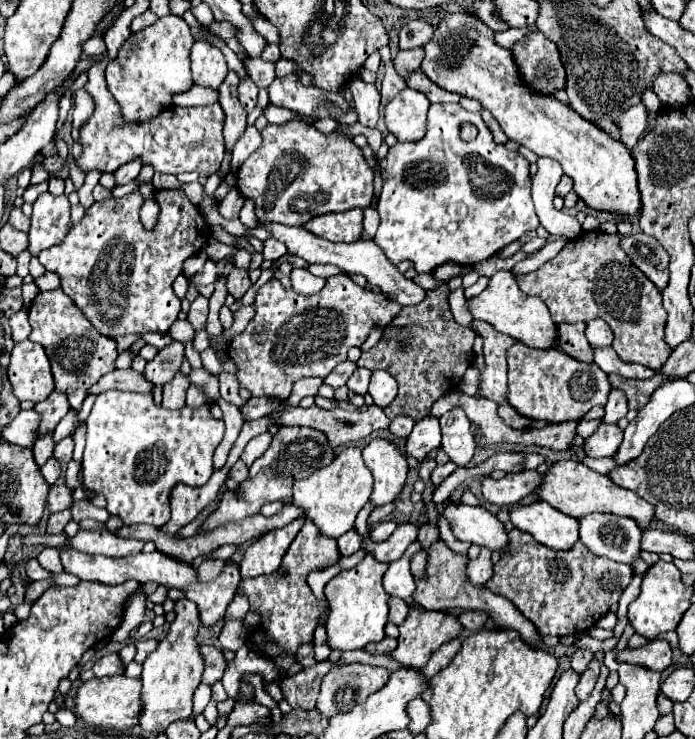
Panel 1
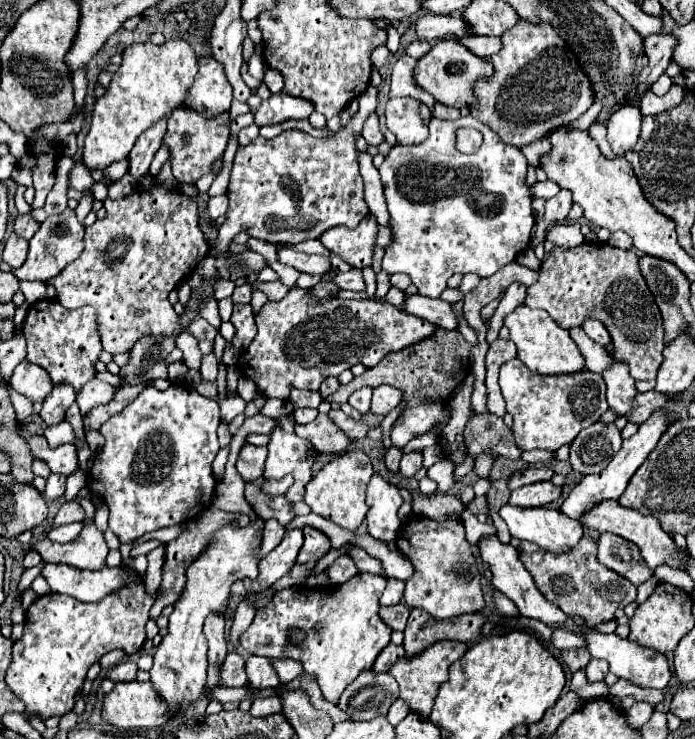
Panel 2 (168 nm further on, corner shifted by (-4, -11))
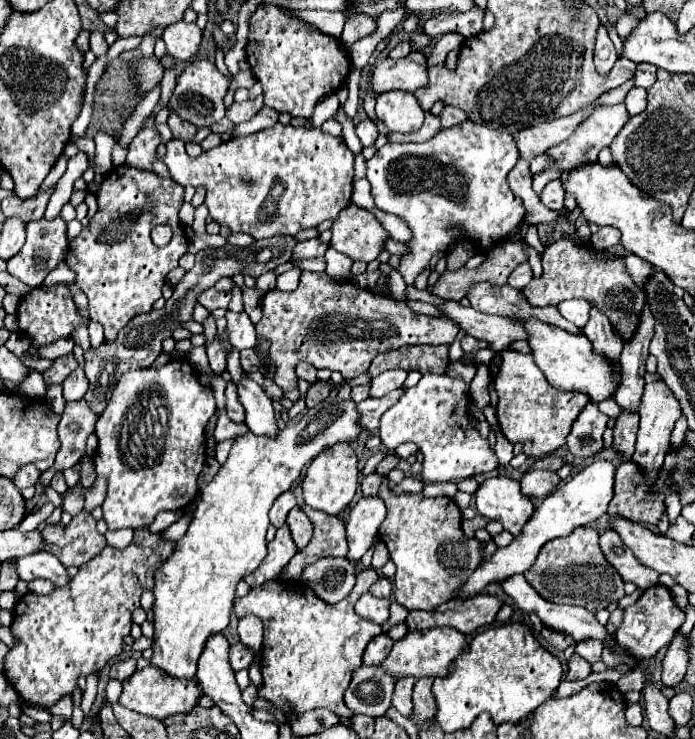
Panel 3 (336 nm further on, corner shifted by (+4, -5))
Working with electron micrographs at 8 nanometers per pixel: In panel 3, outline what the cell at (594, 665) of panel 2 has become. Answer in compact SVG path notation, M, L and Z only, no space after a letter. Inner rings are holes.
M596 639L582 641L576 645L576 653L580 657L584 657L588 663L596 663L596 661L600 661L600 655L602 655L602 643Z

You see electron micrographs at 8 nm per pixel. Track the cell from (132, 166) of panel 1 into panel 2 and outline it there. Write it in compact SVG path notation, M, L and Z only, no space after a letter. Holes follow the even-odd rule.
M168 115L160 117L148 131L144 131L144 135L140 135L140 139L136 141L134 149L130 151L130 175L134 179L140 179L142 175L148 173L148 167L154 159L154 153L160 149L162 145L162 137L166 133L166 123L168 123Z

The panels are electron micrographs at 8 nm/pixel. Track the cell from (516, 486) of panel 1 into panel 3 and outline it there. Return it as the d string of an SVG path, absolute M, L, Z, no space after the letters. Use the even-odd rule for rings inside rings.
M528 471L520 481L520 489L526 497L542 499L550 495L552 489L558 487L558 483L560 477L554 471Z

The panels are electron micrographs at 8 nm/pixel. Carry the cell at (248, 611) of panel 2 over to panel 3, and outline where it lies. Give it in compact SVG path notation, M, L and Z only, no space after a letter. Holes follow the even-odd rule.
M300 505L300 509L308 515L308 519L314 523L314 535L310 543L298 551L290 563L284 567L284 573L280 573L280 579L300 579L300 571L304 571L306 565L312 561L318 561L320 557L346 557L348 543L344 533L344 523L338 517L328 517L316 509L310 509L308 505Z

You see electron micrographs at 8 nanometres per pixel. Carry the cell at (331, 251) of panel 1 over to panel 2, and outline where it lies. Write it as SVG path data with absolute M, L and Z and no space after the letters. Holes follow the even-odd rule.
M416 293L416 295L406 297L404 311L412 313L420 319L426 319L430 323L436 323L438 327L448 329L448 331L458 329L458 313L452 309L450 303L446 303L442 299L428 299L428 297L422 297Z

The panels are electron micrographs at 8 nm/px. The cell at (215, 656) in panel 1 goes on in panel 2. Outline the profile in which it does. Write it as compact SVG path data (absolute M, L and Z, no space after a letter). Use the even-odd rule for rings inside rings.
M236 651L228 653L220 673L224 675L224 687L244 687L244 685L248 685L248 677L246 677L246 671L244 671L244 659Z

